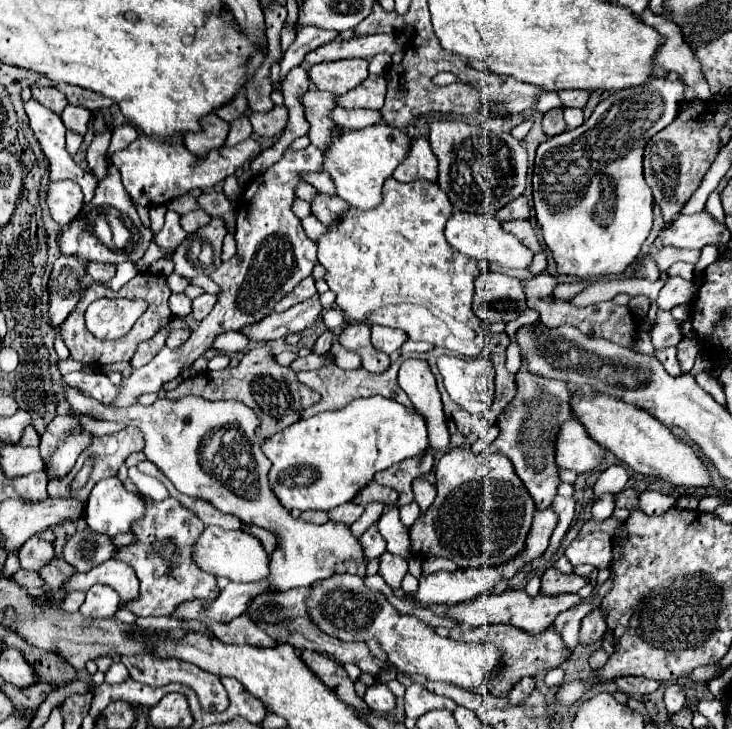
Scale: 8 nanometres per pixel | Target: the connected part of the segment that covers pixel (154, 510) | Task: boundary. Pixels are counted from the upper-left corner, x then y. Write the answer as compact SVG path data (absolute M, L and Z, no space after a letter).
M166 498L162 502L146 500L146 512L136 526L136 544L124 546L114 558L128 562L138 580L140 580L140 598L122 608L132 610L136 616L162 616L172 614L176 606L190 602L190 600L204 600L212 602L220 588L216 586L216 578L212 574L202 572L192 560L192 546L196 544L198 536L202 534L204 524L196 514L190 514L180 502L174 498Z

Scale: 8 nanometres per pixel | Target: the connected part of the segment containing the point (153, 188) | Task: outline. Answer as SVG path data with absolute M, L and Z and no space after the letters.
M144 134L132 142L128 148L114 152L110 162L118 168L122 176L122 184L128 190L130 198L142 206L158 206L168 204L174 198L188 194L190 188L212 188L222 182L226 176L234 174L238 166L244 166L250 156L260 154L262 148L254 138L248 138L234 146L222 146L220 150L212 150L208 158L196 158L184 144L180 142L160 142L160 138L144 138Z

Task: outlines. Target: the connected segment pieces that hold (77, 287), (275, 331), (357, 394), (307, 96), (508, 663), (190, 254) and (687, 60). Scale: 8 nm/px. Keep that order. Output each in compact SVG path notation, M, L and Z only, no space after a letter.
M60 256L54 262L48 290L50 290L50 324L58 328L76 308L86 284L86 264L76 256Z
M314 294L312 298L292 306L286 312L280 314L272 312L268 314L268 318L262 318L260 322L246 326L242 334L252 342L272 342L284 338L290 332L302 332L304 328L312 326L320 316L320 312L322 312L322 304L318 300L318 294Z
M401 354L396 361L391 362L390 368L384 374L370 374L364 368L358 368L358 370L342 370L334 362L328 362L326 366L322 366L318 370L312 370L312 372L300 372L298 374L298 380L304 386L308 386L310 390L314 390L314 392L318 392L322 396L320 402L316 402L314 406L310 406L310 408L306 408L302 412L302 418L310 418L310 416L318 414L318 412L324 412L324 410L340 410L340 408L344 408L346 404L350 404L356 398L366 398L366 396L376 396L376 394L386 396L386 398L392 398L392 400L396 400L396 402L400 402L400 404L406 406L406 400L408 400L406 398L406 392L398 386L398 380L396 379L399 368L405 360L406 354Z
M310 88L302 94L300 102L304 104L304 116L310 124L310 132L308 132L310 142L316 148L326 150L332 140L330 130L334 128L334 122L330 120L330 110L336 106L336 96L330 92Z
M488 624L488 626L478 626L478 628L452 628L450 630L450 638L458 640L458 642L496 642L496 646L500 646L500 650L504 650L504 666L500 666L500 674L496 674L496 678L492 678L492 682L488 682L488 686L480 686L480 694L492 694L492 696L504 696L508 694L508 690L518 682L518 678L524 676L536 676L540 672L548 672L552 668L558 668L560 664L564 664L572 650L568 646L564 646L564 640L560 638L560 634L556 634L554 626L550 626L548 630L544 630L542 634L528 634L516 626L508 626L508 624Z
M212 216L210 224L196 234L188 234L174 252L176 266L220 266L222 238L226 236L226 224L222 218Z
M652 10L640 12L638 20L656 28L664 36L664 44L654 54L654 64L662 66L666 72L676 72L678 78L692 88L700 100L708 100L712 94L700 72L700 62L692 58L692 50L684 42L680 28L664 16L652 14Z

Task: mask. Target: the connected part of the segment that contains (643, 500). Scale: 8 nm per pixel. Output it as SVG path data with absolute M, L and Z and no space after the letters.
M644 492L640 494L638 498L638 508L646 514L662 514L670 508L676 506L676 500L672 496L666 496L666 494L660 494L660 492Z

